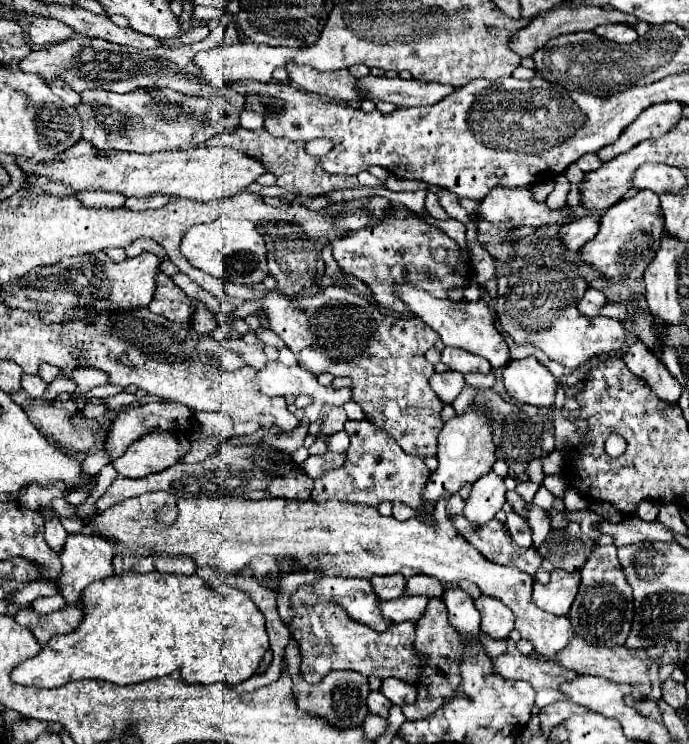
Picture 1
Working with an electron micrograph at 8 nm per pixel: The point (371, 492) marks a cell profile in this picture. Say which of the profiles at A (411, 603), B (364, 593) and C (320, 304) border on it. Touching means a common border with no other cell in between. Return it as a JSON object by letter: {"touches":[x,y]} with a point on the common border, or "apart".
{"A":"apart","B":"apart","C":{"touches":[393,439]}}

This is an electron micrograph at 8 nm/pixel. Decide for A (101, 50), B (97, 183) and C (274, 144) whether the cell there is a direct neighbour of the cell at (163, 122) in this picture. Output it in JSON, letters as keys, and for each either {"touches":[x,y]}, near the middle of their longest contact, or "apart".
{"A":{"touches":[186,93]},"B":{"touches":[136,152]},"C":{"touches":[218,133]}}

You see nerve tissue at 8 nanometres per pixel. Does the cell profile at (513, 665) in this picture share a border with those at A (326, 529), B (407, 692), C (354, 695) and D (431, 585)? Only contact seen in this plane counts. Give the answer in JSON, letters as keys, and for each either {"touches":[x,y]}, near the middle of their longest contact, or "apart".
{"A":{"touches":[545,658]},"B":"apart","C":"apart","D":"apart"}

